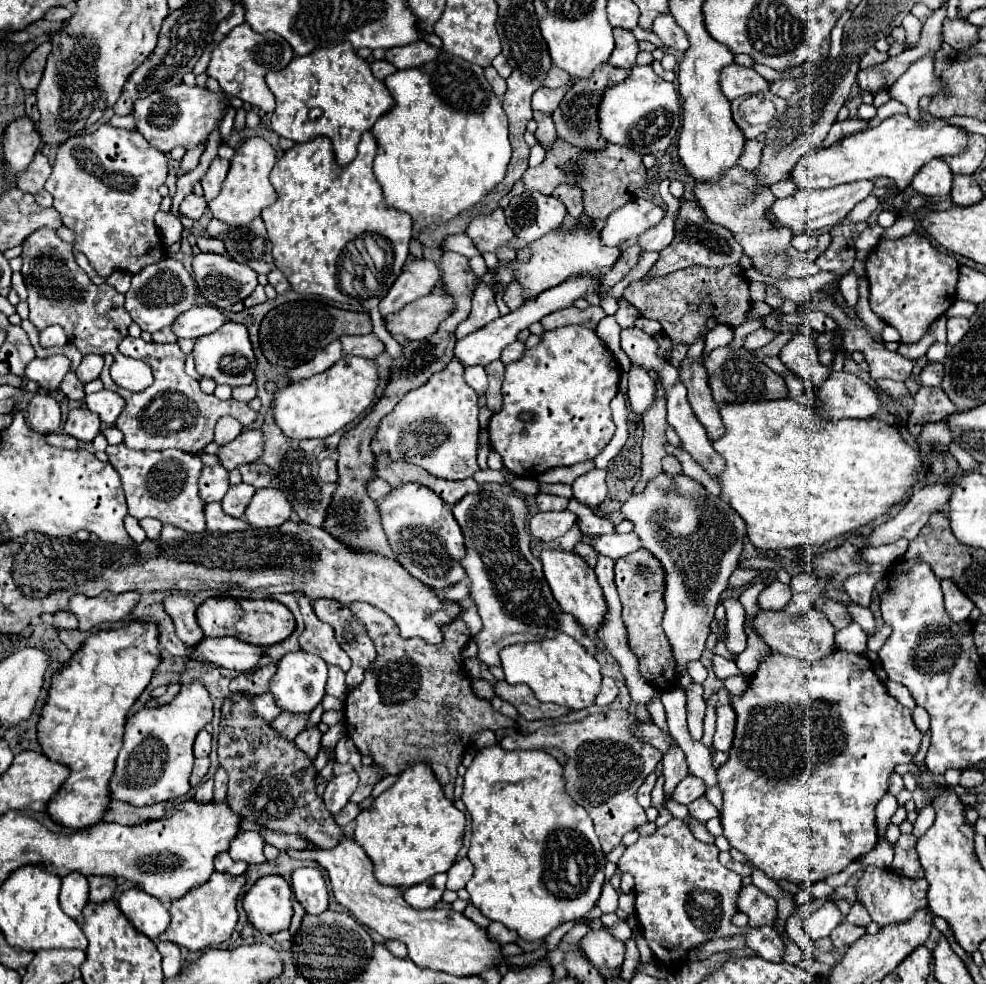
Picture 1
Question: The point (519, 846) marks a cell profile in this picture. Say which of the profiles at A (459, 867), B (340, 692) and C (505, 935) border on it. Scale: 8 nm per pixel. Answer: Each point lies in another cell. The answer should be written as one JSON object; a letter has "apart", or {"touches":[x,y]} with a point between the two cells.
{"A":{"touches":[473,870]},"B":"apart","C":{"touches":[506,927]}}

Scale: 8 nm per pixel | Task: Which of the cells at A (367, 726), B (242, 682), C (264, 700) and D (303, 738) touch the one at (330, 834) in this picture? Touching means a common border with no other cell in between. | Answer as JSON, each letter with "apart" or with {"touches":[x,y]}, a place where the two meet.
{"A":"apart","B":{"touches":[242,693]},"C":{"touches":[255,716]},"D":{"touches":[302,751]}}

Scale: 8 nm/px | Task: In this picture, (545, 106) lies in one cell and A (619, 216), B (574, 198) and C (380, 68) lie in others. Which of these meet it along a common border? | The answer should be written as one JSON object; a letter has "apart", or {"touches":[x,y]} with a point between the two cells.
{"A":"apart","B":"apart","C":"apart"}

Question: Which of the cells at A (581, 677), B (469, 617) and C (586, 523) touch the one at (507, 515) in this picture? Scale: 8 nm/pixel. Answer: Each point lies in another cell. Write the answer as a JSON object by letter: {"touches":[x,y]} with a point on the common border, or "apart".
{"A":{"touches":[546,638]},"B":{"touches":[479,617]},"C":"apart"}

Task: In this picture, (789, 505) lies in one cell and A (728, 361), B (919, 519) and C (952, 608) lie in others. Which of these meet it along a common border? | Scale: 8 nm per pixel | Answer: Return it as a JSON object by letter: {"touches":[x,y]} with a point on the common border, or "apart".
{"A":{"touches":[753,401]},"B":{"touches":[916,486]},"C":"apart"}

